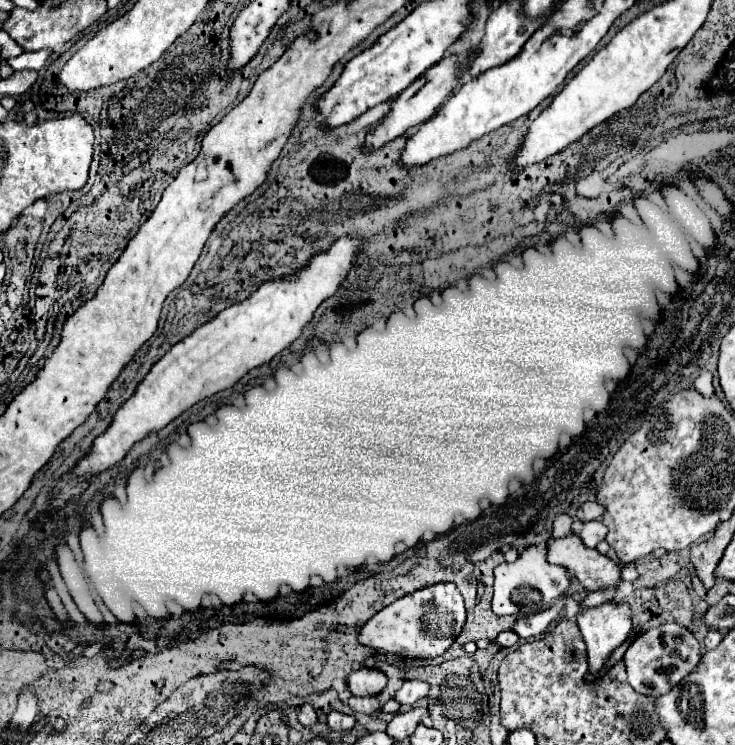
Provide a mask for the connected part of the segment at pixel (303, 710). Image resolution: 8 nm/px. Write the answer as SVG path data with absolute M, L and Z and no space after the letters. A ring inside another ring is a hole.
M304 704L298 708L298 720L304 728L312 728L318 722L318 714L310 704Z

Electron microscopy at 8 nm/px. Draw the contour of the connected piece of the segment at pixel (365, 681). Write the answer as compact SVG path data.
M360 668L350 674L348 688L354 696L376 696L384 690L386 676L374 668Z

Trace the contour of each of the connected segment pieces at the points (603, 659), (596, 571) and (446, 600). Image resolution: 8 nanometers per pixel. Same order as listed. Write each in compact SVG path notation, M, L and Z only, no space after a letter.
M608 602L592 610L582 610L578 626L586 642L590 672L602 672L612 652L630 638L630 608Z
M576 534L552 540L548 544L548 562L572 570L588 592L616 588L622 580L620 566L598 550L586 548Z
M440 582L408 596L402 596L394 604L374 614L360 630L358 640L376 652L388 652L390 656L414 656L436 658L454 642L466 620L462 594L450 582Z

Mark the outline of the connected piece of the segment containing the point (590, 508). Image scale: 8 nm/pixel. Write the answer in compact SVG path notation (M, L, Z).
M584 502L578 510L578 520L582 522L590 522L590 520L600 520L604 514L604 506L600 506L598 502Z

